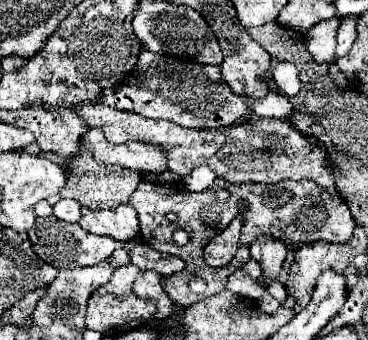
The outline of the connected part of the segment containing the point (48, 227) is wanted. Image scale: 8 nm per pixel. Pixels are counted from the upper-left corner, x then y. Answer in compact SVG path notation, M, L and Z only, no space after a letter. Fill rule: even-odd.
M49 215L49 217L37 217L35 225L31 227L29 231L29 239L33 243L33 249L35 253L47 261L49 265L55 265L59 269L63 267L87 267L87 265L99 265L102 261L107 261L113 253L115 247L123 247L127 251L135 249L139 245L137 239L131 239L131 241L115 241L111 237L103 237L103 235L91 235L87 231L81 229L79 223L67 223L67 221L59 221L55 215Z

